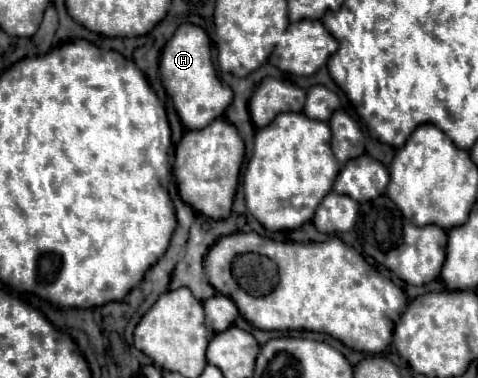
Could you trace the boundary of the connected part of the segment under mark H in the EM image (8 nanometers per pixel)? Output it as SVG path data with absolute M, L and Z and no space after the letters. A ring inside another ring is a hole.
M191 23L177 27L173 37L161 51L159 75L167 89L167 95L173 99L173 105L183 121L185 129L203 129L209 121L221 117L233 99L229 85L223 85L217 77L217 71L211 61L211 41L207 33Z

